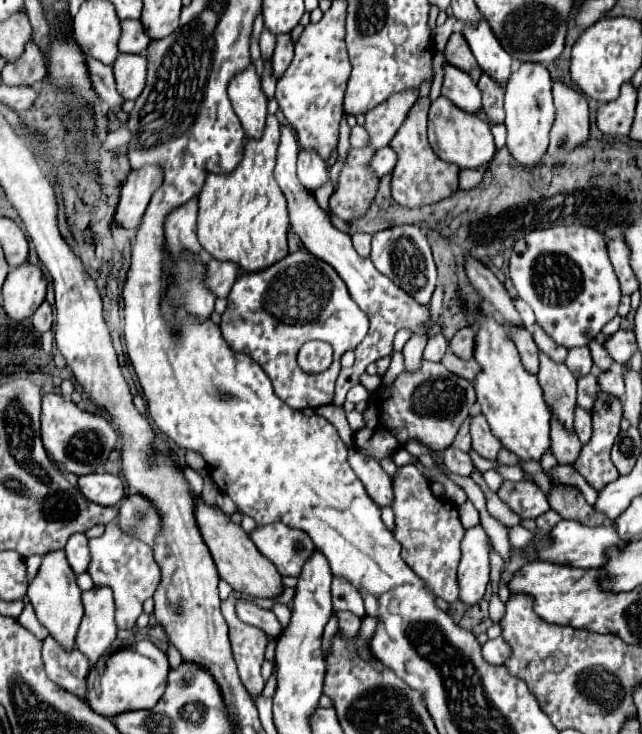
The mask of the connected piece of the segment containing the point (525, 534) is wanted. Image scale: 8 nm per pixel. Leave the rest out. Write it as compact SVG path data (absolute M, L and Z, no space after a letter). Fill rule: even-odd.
M520 524L512 526L508 529L509 543L514 548L525 546L532 541L534 534Z

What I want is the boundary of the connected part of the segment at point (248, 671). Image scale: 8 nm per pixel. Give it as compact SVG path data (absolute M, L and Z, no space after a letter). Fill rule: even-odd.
M226 599L222 603L222 615L230 627L230 643L234 661L238 665L240 679L244 687L248 689L250 697L256 699L264 689L264 679L260 675L260 667L264 661L264 649L268 643L268 637L260 633L260 629L252 625L244 625L234 611L234 599Z

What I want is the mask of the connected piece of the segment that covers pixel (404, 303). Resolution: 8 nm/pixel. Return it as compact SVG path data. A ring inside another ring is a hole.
M282 127L282 139L280 139L280 147L278 147L278 161L276 161L276 169L274 169L274 177L288 201L288 209L290 209L290 225L292 229L300 235L304 247L320 257L322 261L326 261L328 265L332 265L338 275L344 279L352 299L356 301L356 305L368 315L370 319L370 331L364 337L364 341L356 347L356 363L350 369L342 369L340 377L336 381L336 397L334 397L334 405L342 405L346 399L346 393L360 381L360 375L366 371L366 367L370 363L374 363L376 359L382 359L386 355L392 353L392 343L394 343L394 335L400 329L410 329L416 335L428 335L434 337L438 333L444 331L444 327L440 323L432 323L430 321L430 311L428 305L420 305L412 295L408 295L404 289L400 289L398 285L394 285L388 277L384 277L382 273L376 271L376 267L372 265L372 261L368 257L360 257L356 253L356 249L352 247L350 235L338 231L328 215L320 209L320 205L316 203L314 195L308 193L308 189L304 189L304 185L298 181L296 175L296 155L298 155L300 147L298 141L294 137L294 133L288 127Z

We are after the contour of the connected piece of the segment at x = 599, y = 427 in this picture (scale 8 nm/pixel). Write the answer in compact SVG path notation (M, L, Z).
M598 391L596 397L596 405L592 407L592 437L586 445L582 445L582 451L574 463L574 469L596 489L602 491L608 483L616 481L620 475L616 471L616 467L610 461L610 449L614 445L616 435L620 433L620 421L622 421L622 399L608 395L604 391Z

